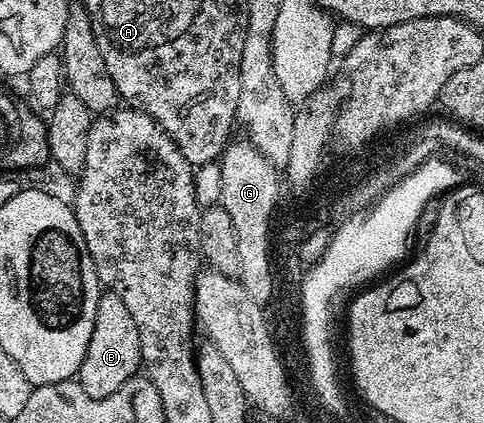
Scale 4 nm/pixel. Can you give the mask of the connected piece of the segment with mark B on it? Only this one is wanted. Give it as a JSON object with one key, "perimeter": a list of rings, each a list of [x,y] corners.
{"perimeter":[[[104,291],[97,302],[97,318],[93,318],[93,334],[89,338],[87,353],[77,373],[79,383],[83,385],[85,394],[100,400],[121,390],[125,382],[135,379],[142,364],[141,338],[133,314],[129,314],[125,302],[121,302],[115,292]]]}

